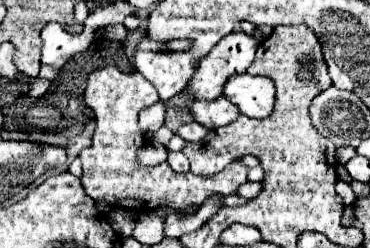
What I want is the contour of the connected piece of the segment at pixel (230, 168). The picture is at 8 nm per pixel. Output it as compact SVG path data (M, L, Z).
M116 66L94 70L88 76L84 102L96 116L96 130L92 136L92 146L80 152L84 170L80 180L84 190L96 202L140 212L160 206L184 210L190 206L200 206L200 202L212 194L236 194L238 188L248 182L248 166L242 162L242 158L236 158L214 176L194 176L192 172L178 174L168 166L168 162L158 166L142 166L138 162L138 150L146 146L146 136L138 128L138 114L142 108L158 102L156 88L148 84L140 72L126 74Z

